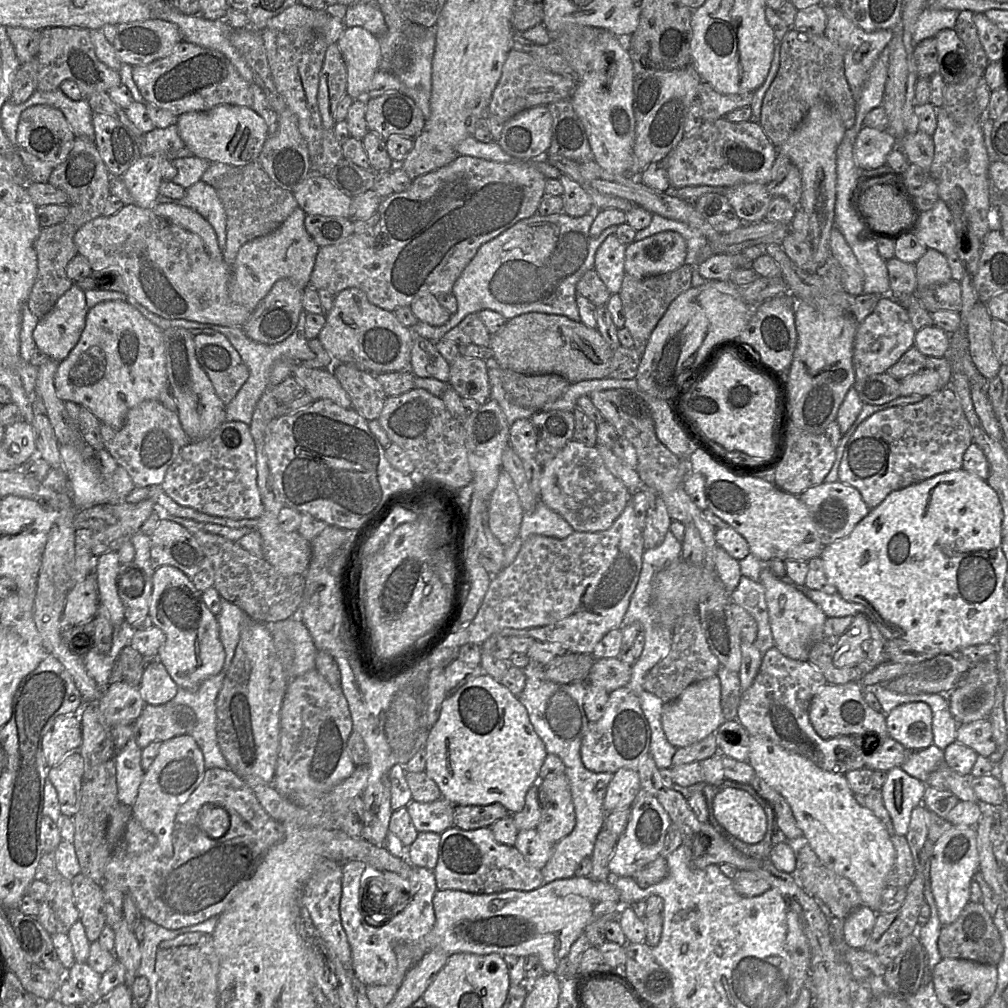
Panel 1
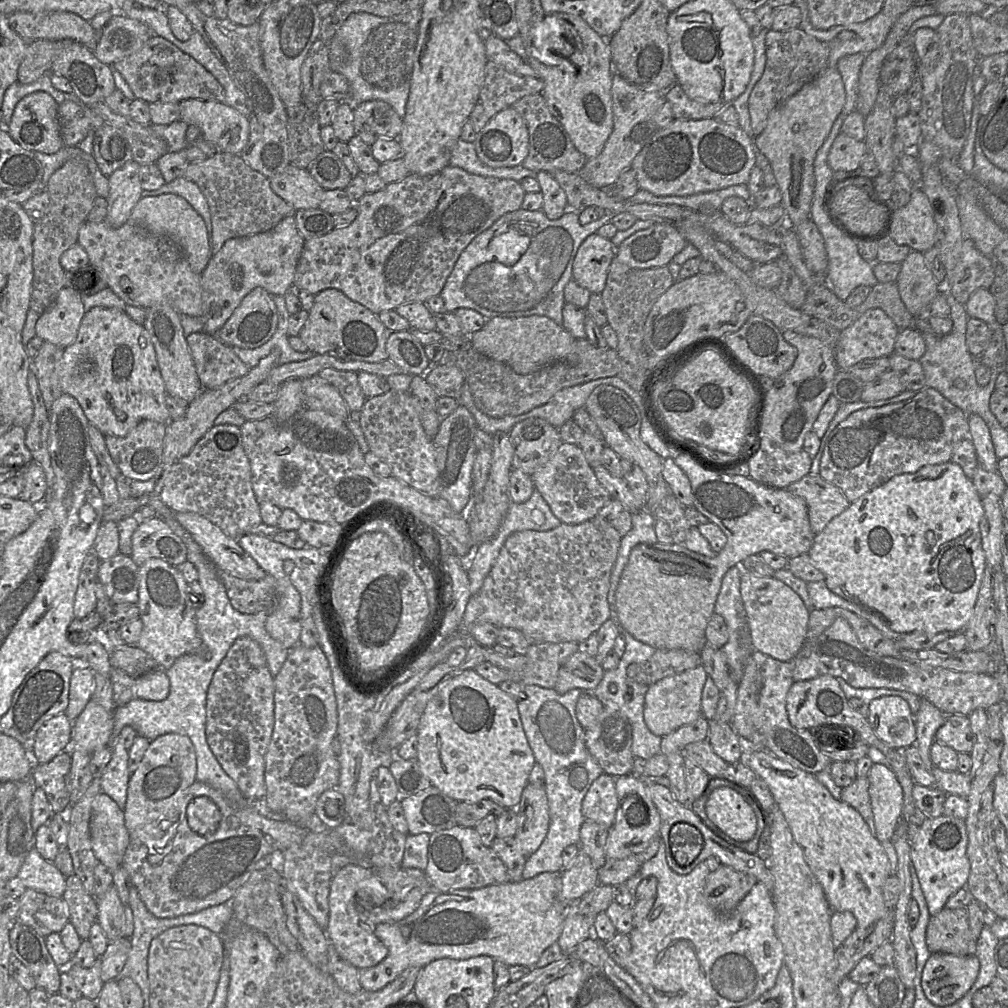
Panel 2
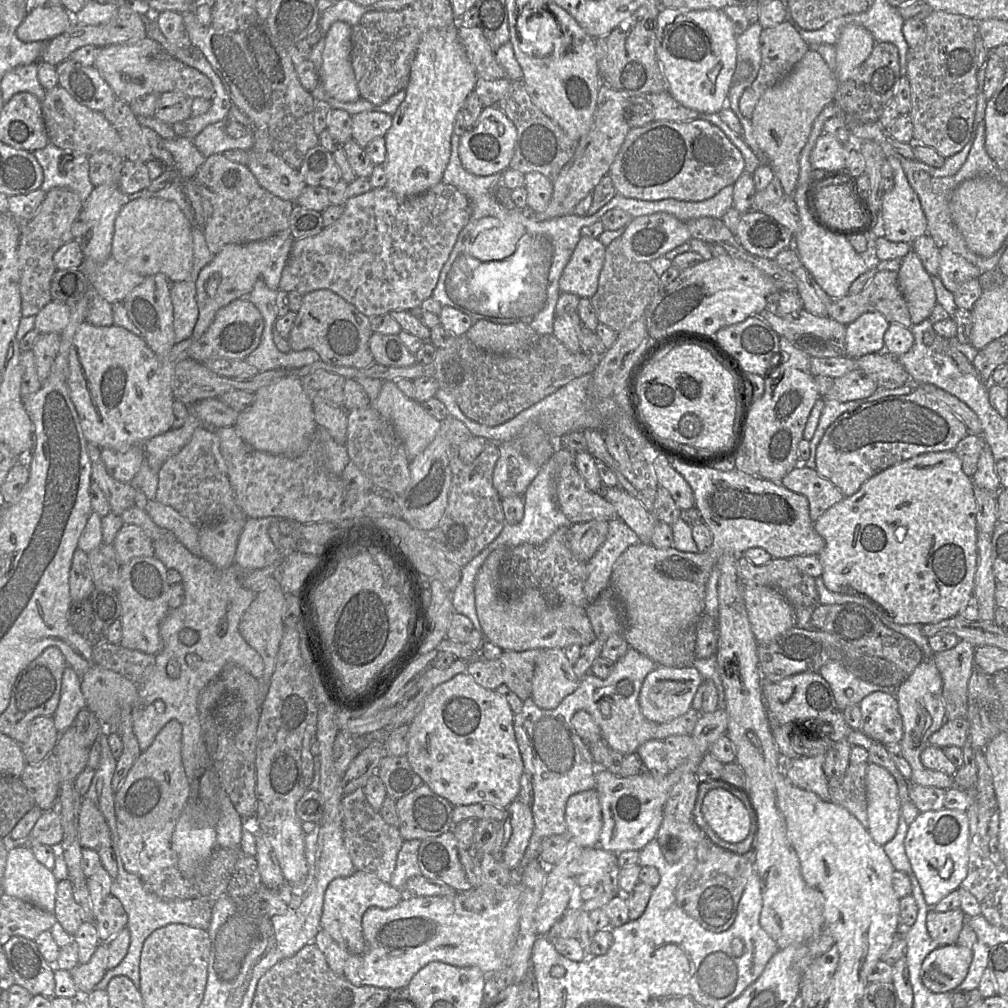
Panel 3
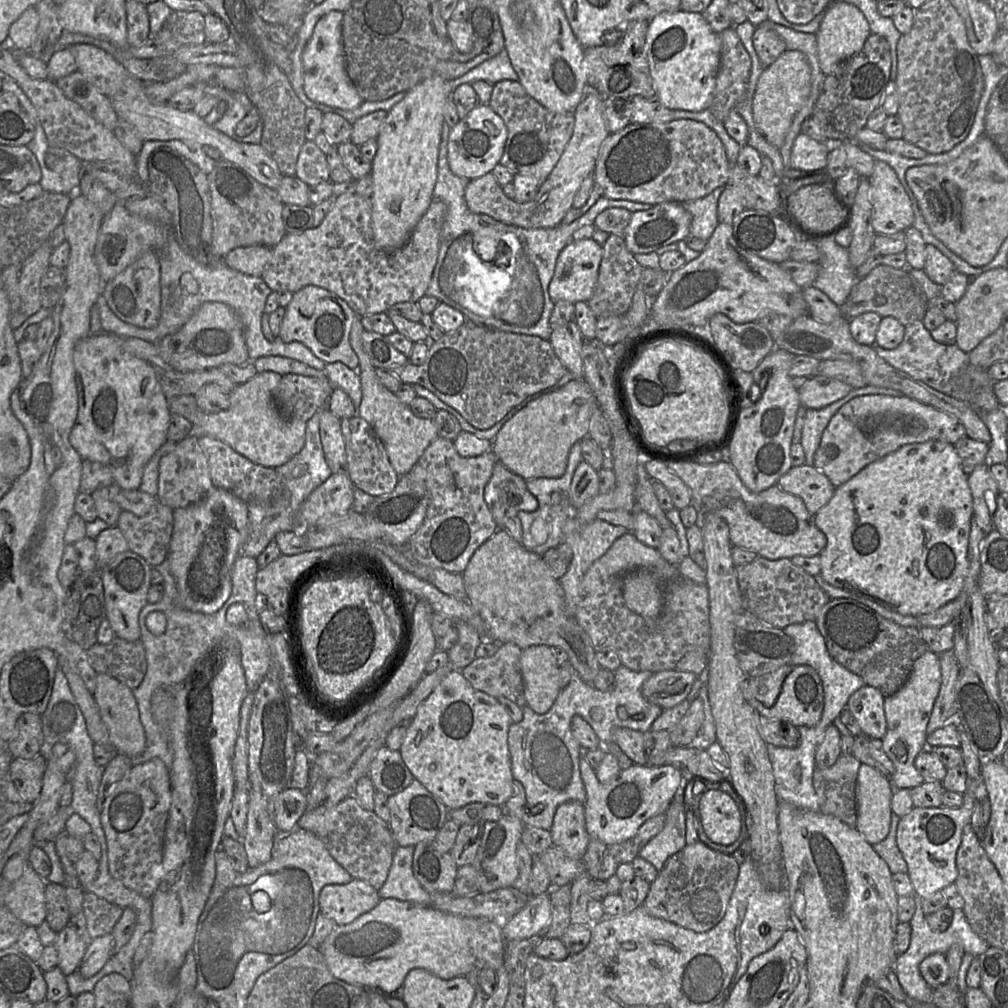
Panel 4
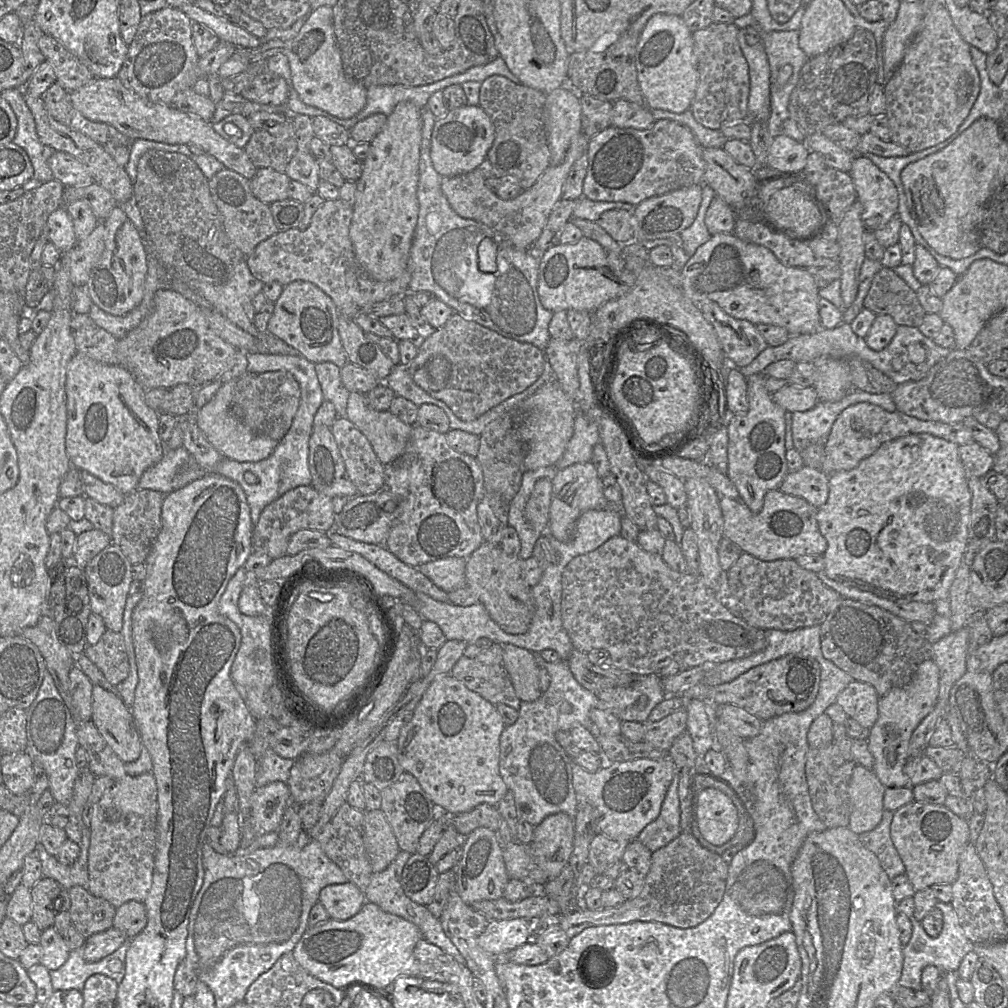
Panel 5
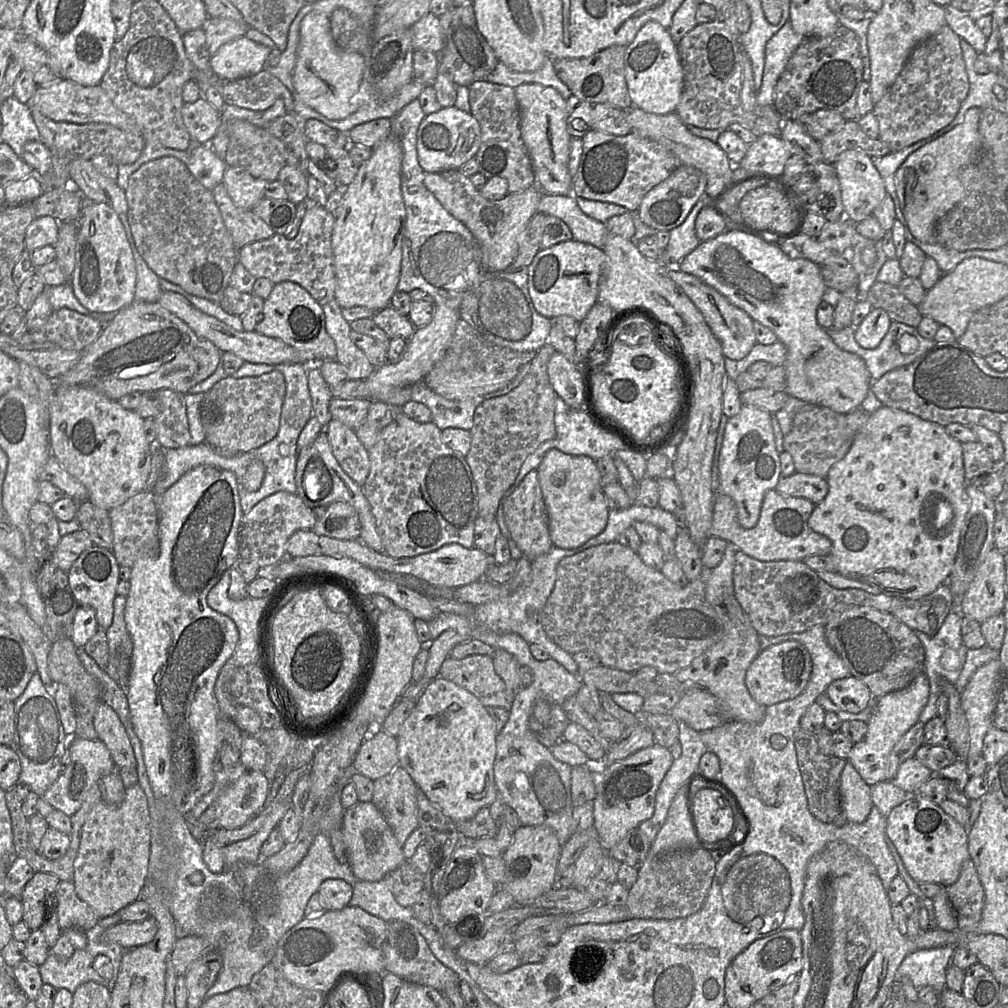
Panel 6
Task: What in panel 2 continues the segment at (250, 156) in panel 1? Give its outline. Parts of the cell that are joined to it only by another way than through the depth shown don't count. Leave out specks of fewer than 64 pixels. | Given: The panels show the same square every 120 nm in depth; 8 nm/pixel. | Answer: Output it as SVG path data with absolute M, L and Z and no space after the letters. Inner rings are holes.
M188 99L179 103L182 121L196 125L218 152L239 155L249 139L248 118L222 102Z

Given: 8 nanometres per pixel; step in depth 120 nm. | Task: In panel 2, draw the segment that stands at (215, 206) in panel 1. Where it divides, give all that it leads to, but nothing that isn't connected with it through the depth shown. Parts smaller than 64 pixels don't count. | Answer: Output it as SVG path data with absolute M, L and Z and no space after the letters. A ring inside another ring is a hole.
M177 178L170 183L165 183L155 191L143 191L142 197L156 197L167 194L176 195L182 198L195 210L195 212L203 219L210 238L210 235L212 234L210 210L208 203L198 186L184 178Z

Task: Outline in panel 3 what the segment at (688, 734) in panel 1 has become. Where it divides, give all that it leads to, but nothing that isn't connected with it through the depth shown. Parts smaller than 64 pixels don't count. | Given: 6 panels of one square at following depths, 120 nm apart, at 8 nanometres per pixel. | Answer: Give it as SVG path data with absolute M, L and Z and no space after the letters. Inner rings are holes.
M692 664L683 667L657 666L646 676L640 690L639 705L642 714L657 724L685 714L692 707L693 698L702 682L700 672Z

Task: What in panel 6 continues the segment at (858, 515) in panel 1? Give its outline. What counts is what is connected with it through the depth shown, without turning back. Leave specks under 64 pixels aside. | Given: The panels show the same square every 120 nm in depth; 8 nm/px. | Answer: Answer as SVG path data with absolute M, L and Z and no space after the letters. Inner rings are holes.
M795 472L791 476L781 477L775 490L784 495L806 498L817 505L828 494L829 486L826 478Z

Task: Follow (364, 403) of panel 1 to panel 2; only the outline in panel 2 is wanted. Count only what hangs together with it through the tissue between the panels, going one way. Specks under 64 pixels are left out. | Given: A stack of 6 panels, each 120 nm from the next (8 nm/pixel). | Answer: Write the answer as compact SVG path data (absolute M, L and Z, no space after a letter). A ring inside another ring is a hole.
M325 369L317 376L338 390L351 414L357 415L361 411L366 398L358 384L356 373Z

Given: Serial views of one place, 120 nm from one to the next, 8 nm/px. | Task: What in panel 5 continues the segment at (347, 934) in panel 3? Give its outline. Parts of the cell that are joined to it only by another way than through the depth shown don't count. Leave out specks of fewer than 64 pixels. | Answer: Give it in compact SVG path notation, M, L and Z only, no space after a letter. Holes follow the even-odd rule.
M352 882L331 884L319 894L319 901L330 919L345 921L355 916L366 903L363 891Z

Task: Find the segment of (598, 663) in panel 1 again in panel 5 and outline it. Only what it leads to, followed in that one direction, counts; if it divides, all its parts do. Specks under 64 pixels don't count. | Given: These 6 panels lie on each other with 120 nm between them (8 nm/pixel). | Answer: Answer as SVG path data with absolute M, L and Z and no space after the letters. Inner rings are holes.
M513 644L502 645L503 663L517 697L525 702L537 700L542 695L538 677L541 667L537 664L534 653Z

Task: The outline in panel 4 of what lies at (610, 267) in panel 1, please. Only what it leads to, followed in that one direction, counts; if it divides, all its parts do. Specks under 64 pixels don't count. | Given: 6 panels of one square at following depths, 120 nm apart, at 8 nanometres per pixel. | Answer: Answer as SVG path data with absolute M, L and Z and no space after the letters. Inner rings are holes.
M592 238L572 240L560 252L553 277L549 284L549 295L556 303L560 300L566 300L571 303L578 301L588 302L593 296L600 264L603 257L603 245Z

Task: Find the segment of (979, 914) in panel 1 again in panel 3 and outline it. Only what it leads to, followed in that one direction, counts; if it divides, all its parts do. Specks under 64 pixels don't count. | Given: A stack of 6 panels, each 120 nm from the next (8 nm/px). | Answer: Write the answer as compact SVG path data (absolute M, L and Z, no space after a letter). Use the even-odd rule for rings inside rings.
M960 908L947 912L929 910L926 916L928 934L938 946L956 945L965 923L965 914Z

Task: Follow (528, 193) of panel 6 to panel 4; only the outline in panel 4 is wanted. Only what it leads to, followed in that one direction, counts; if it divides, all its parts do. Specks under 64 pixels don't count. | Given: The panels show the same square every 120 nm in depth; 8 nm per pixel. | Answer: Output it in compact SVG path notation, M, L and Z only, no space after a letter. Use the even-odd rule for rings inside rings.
M587 87L587 92L589 94L573 112L575 120L573 134L557 164L539 186L536 196L525 203L518 203L508 198L494 175L489 172L481 177L470 179L465 188L465 202L472 213L484 214L506 225L527 229L553 228L562 222L573 207L574 196L582 182L588 175L594 173L600 146L610 134L603 118L604 97L592 87Z

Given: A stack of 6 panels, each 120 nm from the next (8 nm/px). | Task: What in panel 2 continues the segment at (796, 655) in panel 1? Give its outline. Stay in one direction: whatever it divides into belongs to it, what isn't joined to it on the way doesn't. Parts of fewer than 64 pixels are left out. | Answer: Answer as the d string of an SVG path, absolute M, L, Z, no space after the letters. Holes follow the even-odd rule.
M743 571L740 593L753 649L781 661L790 661L801 649L807 634L810 610L800 596L782 581Z

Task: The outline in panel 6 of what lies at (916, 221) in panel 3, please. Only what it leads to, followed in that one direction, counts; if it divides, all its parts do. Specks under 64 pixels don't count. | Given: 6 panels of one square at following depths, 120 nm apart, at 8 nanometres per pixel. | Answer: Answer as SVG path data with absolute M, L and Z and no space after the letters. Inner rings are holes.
M846 150L836 157L833 166L840 183L844 216L855 224L871 216L887 195L884 181L875 168L872 157L858 150Z

